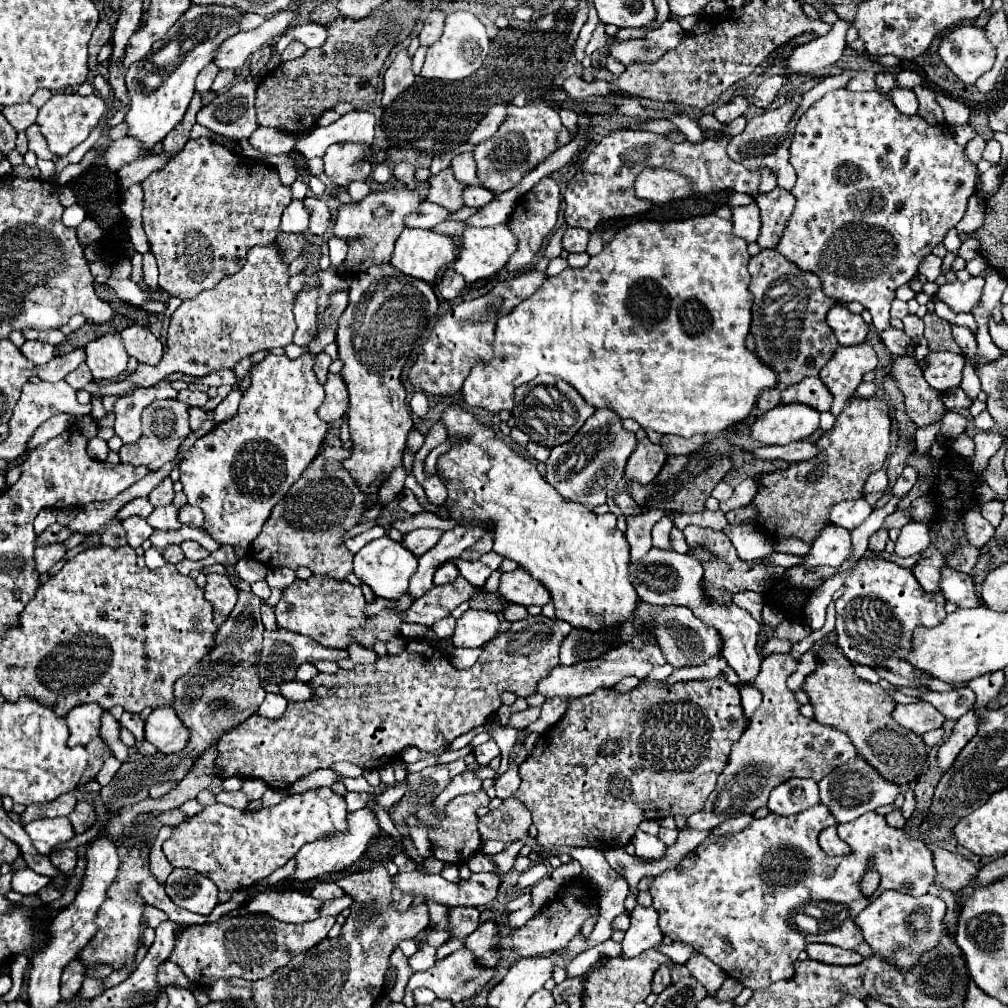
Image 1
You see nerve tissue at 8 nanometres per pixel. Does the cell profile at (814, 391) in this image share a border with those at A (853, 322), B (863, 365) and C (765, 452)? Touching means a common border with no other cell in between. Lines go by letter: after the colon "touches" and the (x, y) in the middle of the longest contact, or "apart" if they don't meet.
A: apart
B: touches (828, 391)
C: apart

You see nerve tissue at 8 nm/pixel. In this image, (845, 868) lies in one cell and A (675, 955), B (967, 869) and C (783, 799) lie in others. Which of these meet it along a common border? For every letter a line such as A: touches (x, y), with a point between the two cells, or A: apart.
A: touches (686, 943)
B: touches (936, 873)
C: touches (795, 813)

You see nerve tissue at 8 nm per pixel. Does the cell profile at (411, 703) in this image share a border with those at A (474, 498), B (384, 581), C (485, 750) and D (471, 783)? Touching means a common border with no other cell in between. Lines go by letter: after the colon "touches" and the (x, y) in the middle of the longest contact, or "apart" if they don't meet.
A: touches (564, 621)
B: apart
C: apart
D: apart

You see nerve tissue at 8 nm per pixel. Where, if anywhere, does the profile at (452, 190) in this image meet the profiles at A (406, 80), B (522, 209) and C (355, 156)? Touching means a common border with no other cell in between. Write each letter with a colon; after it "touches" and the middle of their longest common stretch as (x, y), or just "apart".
A: apart
B: apart
C: apart

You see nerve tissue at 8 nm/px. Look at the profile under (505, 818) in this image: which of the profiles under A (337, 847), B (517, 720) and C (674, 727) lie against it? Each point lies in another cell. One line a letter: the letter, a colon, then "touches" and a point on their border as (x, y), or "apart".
A: apart
B: apart
C: touches (525, 806)

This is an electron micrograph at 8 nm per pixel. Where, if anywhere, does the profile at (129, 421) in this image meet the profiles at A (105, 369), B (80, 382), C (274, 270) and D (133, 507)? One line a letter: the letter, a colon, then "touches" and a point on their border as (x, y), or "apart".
A: apart
B: apart
C: touches (151, 385)
D: apart

